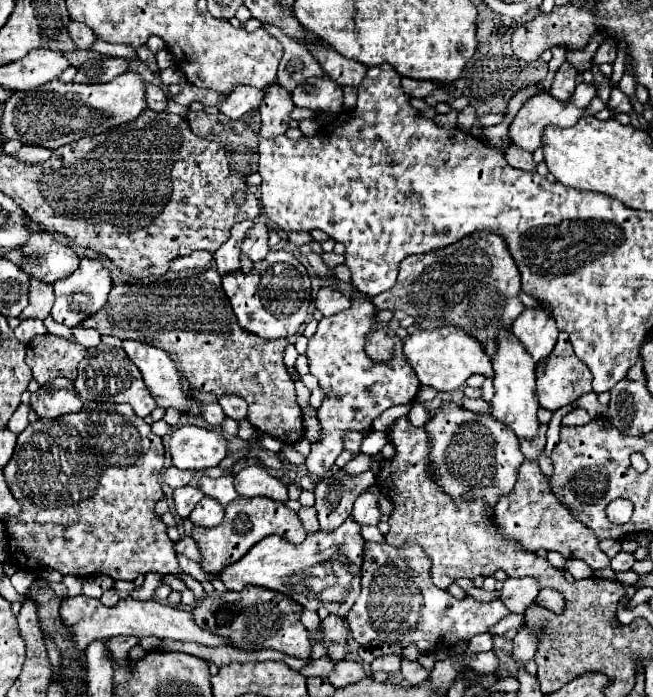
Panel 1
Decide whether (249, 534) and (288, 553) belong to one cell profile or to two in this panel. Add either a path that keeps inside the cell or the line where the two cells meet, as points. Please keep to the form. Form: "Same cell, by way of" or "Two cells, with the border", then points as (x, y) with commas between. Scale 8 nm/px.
Two cells, with the border (227, 567), (232, 563), (237, 563), (258, 541), (268, 537), (268, 535), (279, 535), (295, 545), (300, 545), (307, 537), (307, 534)

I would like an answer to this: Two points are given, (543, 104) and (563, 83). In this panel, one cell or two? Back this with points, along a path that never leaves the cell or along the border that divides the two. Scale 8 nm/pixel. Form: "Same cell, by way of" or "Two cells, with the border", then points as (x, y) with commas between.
Two cells, with the border (549, 93), (554, 99), (563, 102), (563, 100), (569, 100), (573, 96), (577, 85)

